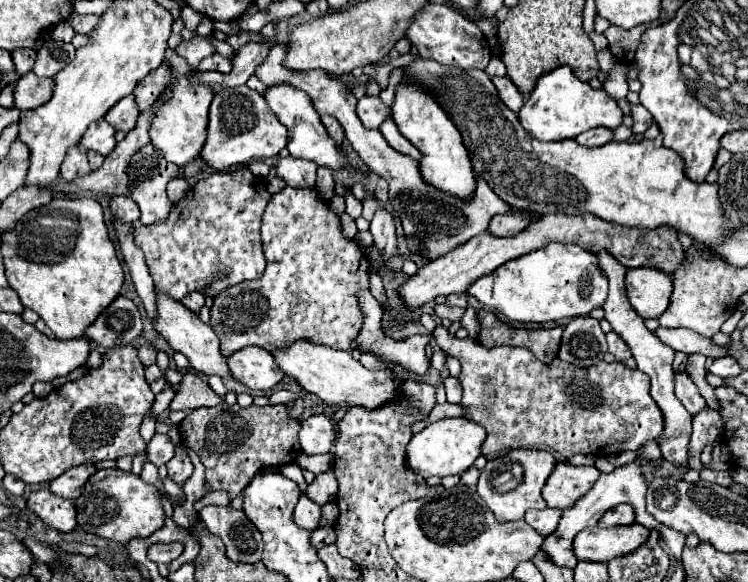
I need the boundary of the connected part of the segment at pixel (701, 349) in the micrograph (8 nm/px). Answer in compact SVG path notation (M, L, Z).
M658 327L654 333L660 337L660 341L664 341L672 349L682 351L686 355L690 355L690 353L702 353L702 355L712 357L712 359L726 355L724 347L714 345L710 339L698 335L698 333L690 331L690 329L682 329L682 327L680 329L664 329L664 327Z

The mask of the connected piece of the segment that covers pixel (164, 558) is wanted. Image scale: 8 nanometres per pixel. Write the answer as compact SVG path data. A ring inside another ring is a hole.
M156 543L156 545L150 545L148 547L148 559L154 561L154 563L170 563L172 559L176 559L180 553L182 553L184 545L180 543Z

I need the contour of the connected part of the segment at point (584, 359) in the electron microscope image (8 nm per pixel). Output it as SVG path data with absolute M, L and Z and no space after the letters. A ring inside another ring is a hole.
M588 315L572 319L564 327L558 359L576 367L592 367L606 353L606 335L600 323Z

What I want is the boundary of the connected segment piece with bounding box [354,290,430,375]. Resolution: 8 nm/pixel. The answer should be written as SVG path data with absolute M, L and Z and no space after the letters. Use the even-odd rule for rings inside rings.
M358 291L358 302L364 315L366 315L366 321L364 321L364 329L362 329L360 335L356 337L354 347L360 349L362 353L378 355L378 357L382 357L384 361L388 361L388 363L392 363L394 367L400 367L400 369L404 369L404 371L410 371L410 373L416 373L416 375L426 375L426 373L430 371L430 357L428 357L428 353L426 353L428 337L426 337L426 335L414 335L414 337L396 341L396 339L388 337L388 335L382 331L382 325L380 325L380 321L382 321L382 307L380 307L380 303L376 301L370 291Z

